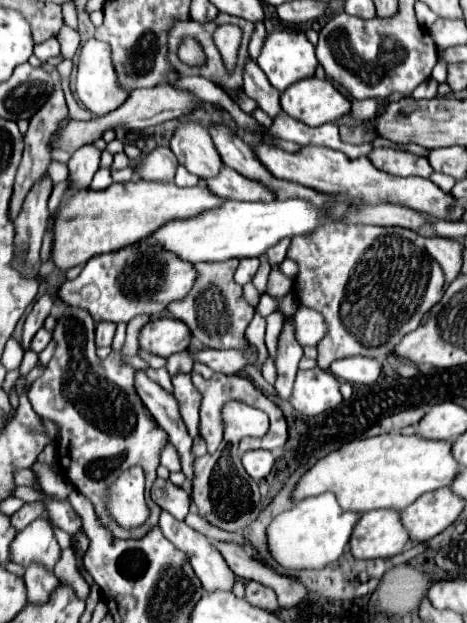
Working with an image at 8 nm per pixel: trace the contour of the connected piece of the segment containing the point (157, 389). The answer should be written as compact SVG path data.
M139 370L135 376L135 388L137 388L139 398L143 400L143 404L155 418L155 422L169 434L169 442L179 450L181 462L183 462L183 474L187 476L185 490L191 490L191 480L193 480L191 464L195 460L191 454L193 438L189 436L189 432L181 420L175 396L171 392L167 392L165 388L161 388L159 384L155 384L153 380L149 380L143 370Z

